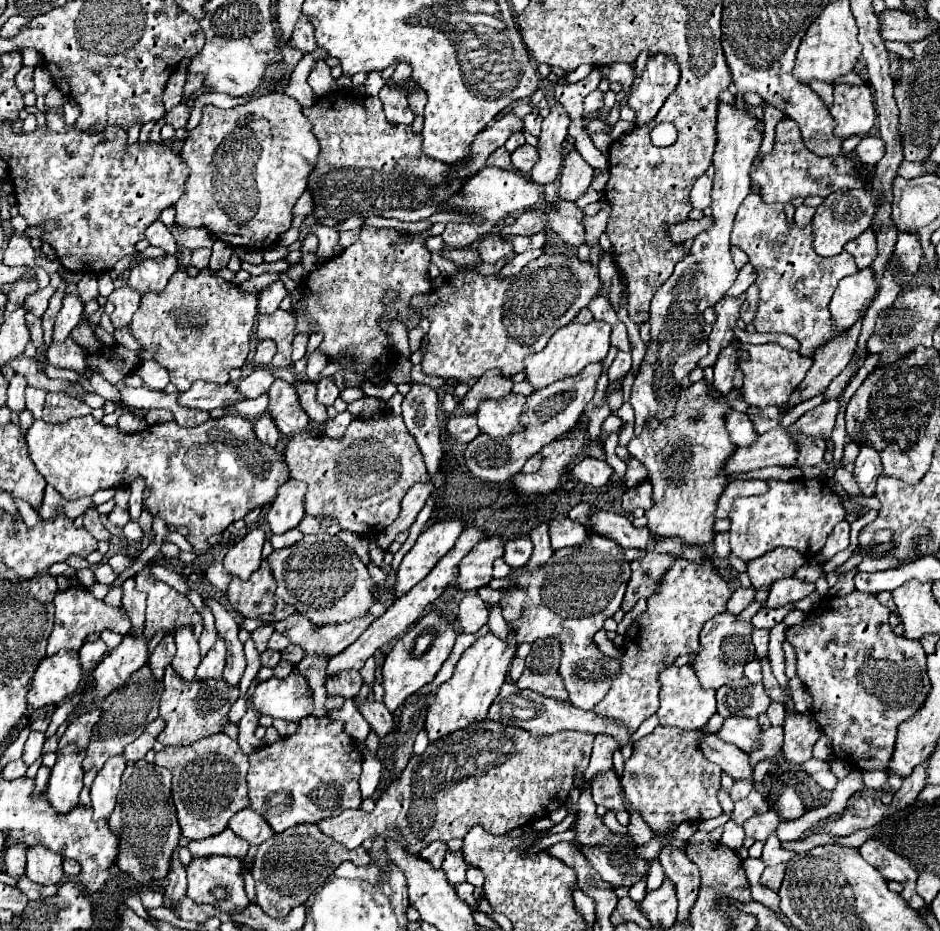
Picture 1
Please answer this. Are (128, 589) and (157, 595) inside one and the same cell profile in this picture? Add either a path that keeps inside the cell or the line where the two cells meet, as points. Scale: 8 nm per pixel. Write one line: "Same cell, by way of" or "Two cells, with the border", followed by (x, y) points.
Two cells, with the border (134, 578), (136, 589), (138, 591), (141, 591), (143, 594), (147, 595), (143, 636)

